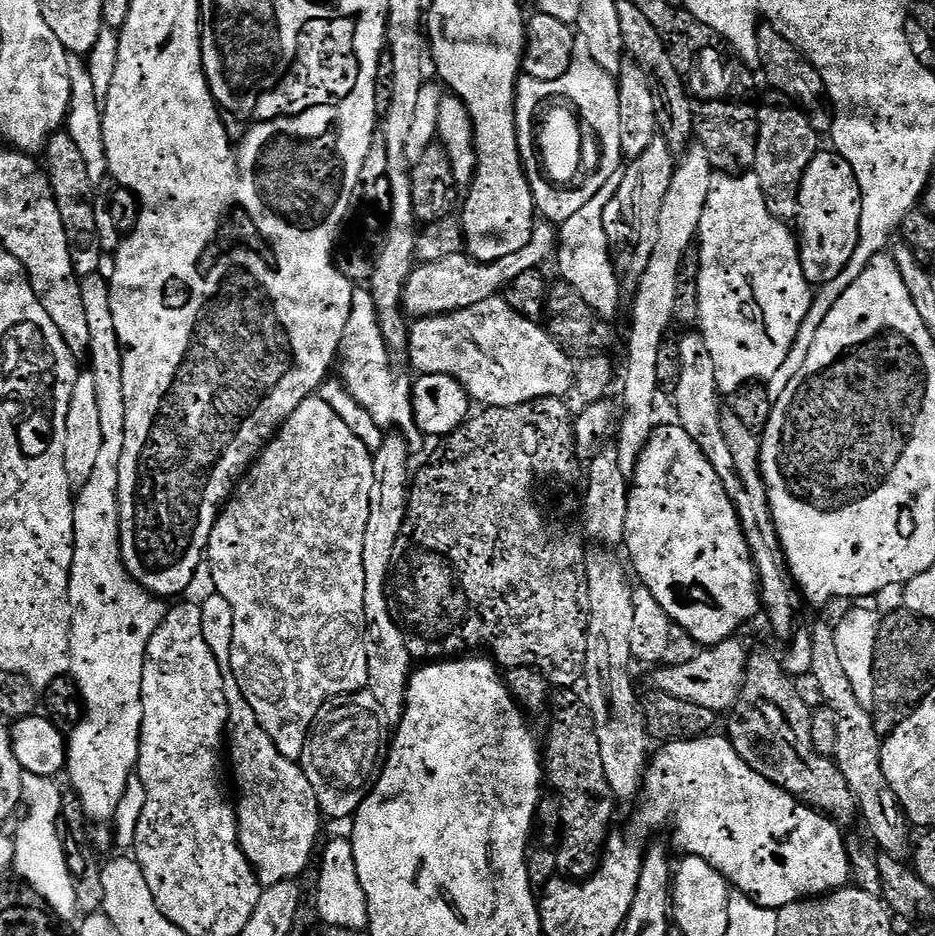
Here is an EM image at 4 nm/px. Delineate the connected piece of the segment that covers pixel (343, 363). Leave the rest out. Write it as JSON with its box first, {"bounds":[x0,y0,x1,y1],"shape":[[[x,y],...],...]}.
{"bounds":[338,286,417,433],"shape":[[[356,286],[352,290],[352,309],[346,322],[346,330],[342,334],[342,342],[338,353],[339,379],[352,397],[363,406],[374,418],[374,422],[385,430],[399,430],[401,433],[415,433],[417,426],[412,419],[412,402],[407,387],[400,388],[396,381],[396,372],[392,369],[393,353],[388,351],[382,338],[382,326],[378,326],[378,314],[374,306],[371,287]]]}

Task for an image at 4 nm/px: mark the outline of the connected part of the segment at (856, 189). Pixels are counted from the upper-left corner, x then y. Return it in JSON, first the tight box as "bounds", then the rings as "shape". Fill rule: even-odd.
{"bounds":[798,150,862,286],"shape":[[[821,150],[810,162],[800,187],[800,214],[798,243],[802,274],[806,274],[809,284],[819,286],[834,282],[846,262],[854,258],[858,246],[858,226],[862,222],[862,194],[850,162],[835,150]]]}

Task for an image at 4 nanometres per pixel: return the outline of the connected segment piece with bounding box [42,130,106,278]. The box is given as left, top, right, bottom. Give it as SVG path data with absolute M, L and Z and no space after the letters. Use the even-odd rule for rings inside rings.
M67 131L55 132L49 138L48 143L44 145L42 164L52 187L58 214L62 218L62 226L66 230L70 258L77 277L83 278L100 272L100 263L106 259L106 253L99 244L98 229L95 226L94 206L97 193L90 182L90 173L86 170L86 162L78 151L78 145L74 143L74 138L68 136Z

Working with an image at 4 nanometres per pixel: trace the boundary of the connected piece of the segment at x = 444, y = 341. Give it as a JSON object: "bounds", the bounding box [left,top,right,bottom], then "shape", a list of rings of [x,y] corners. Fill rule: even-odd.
{"bounds":[406,296,574,408],"shape":[[[492,296],[486,302],[478,302],[478,306],[470,306],[466,310],[451,312],[448,316],[426,316],[417,319],[408,329],[408,350],[406,359],[417,368],[417,373],[419,373],[420,376],[429,376],[430,374],[446,374],[447,376],[453,376],[455,380],[468,391],[468,395],[473,401],[481,400],[481,405],[490,408],[518,406],[519,404],[525,404],[531,400],[537,400],[538,398],[546,398],[547,396],[559,396],[564,398],[569,395],[567,392],[571,393],[574,388],[573,357],[569,356],[567,352],[562,351],[562,349],[548,337],[547,331],[545,331],[537,321],[522,318],[522,314],[518,314],[500,296]]]}

